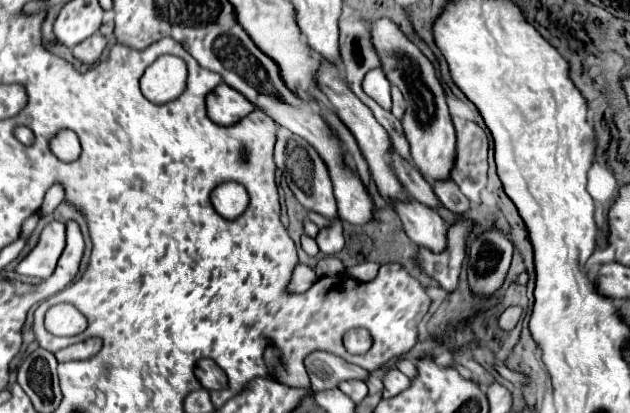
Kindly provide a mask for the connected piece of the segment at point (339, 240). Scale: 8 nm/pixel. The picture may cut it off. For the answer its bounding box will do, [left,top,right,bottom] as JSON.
[316,219,345,255]

